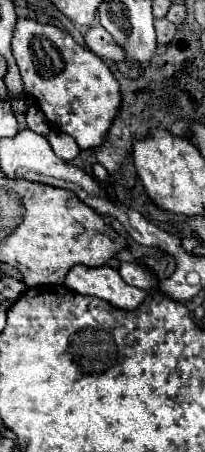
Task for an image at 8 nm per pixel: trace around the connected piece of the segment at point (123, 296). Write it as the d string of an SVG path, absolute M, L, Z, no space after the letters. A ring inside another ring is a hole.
M74 266L64 282L70 290L76 294L88 294L98 296L100 300L106 300L114 308L124 310L136 310L144 298L146 292L140 288L134 288L122 280L118 270L110 266L100 268L88 268L88 266Z

